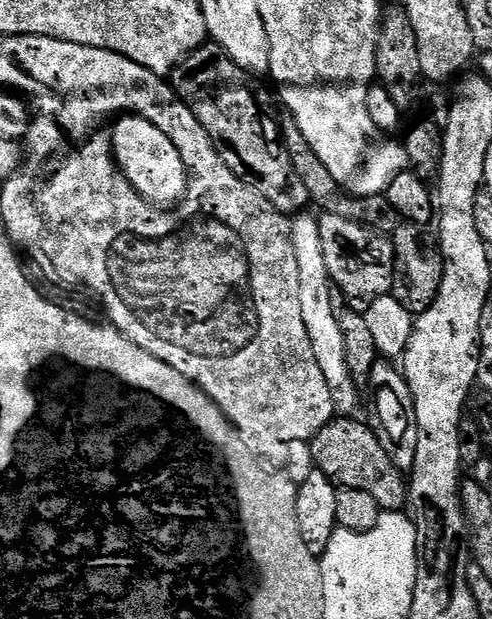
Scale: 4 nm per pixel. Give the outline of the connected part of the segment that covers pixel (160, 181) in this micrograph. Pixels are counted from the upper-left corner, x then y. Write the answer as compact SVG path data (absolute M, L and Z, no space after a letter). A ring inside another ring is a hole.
M126 113L112 124L111 138L113 157L117 160L117 166L145 200L165 209L184 199L187 176L183 157L179 157L179 149L175 149L171 137L167 137L163 129L151 125L151 121L147 121L141 115Z

